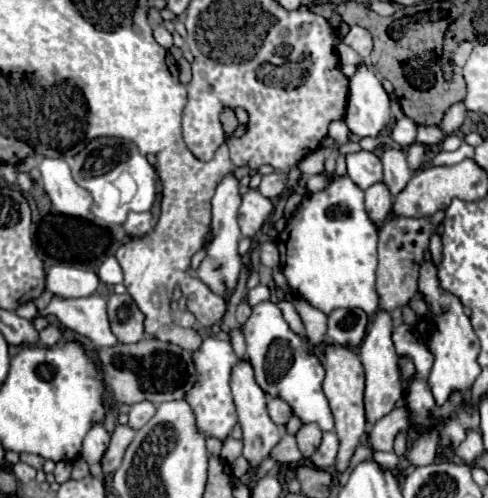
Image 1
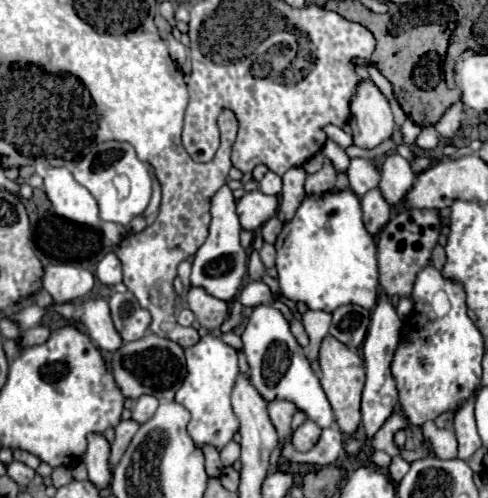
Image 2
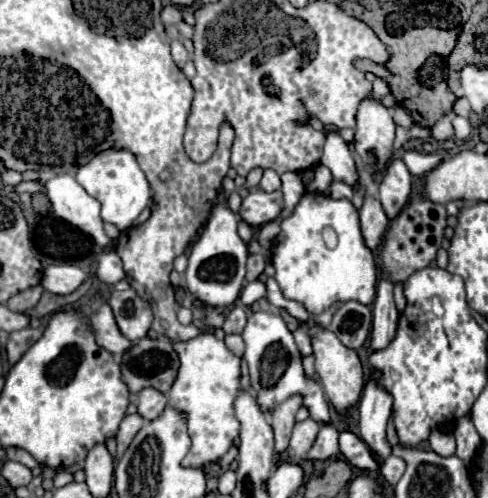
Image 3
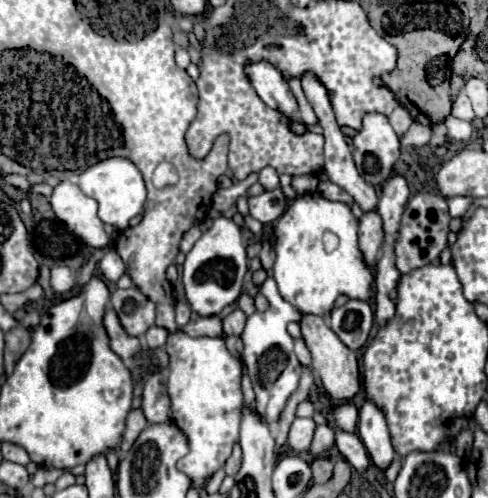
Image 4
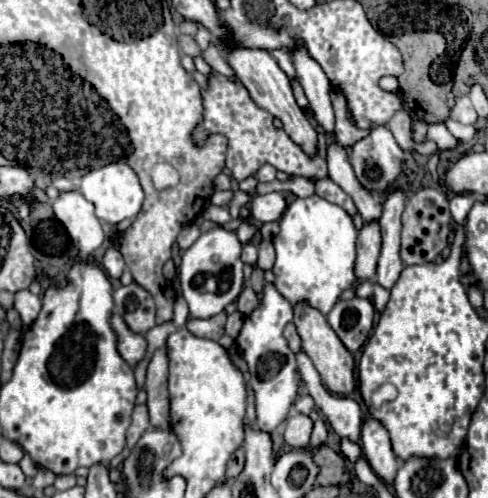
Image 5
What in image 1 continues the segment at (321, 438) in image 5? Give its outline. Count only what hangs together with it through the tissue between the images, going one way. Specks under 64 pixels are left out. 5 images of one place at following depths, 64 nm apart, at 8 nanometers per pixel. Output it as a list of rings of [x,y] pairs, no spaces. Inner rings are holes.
[[[326,432],[322,438],[322,444],[318,448],[318,452],[310,458],[318,468],[330,468],[336,460],[336,452],[338,452],[338,436],[334,432]]]

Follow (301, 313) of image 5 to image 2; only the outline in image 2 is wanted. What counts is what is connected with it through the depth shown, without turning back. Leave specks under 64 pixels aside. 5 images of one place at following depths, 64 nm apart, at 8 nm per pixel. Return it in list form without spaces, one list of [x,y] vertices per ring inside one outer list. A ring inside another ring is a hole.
[[[326,336],[322,340],[318,362],[322,370],[320,382],[326,396],[330,398],[336,424],[344,436],[354,436],[354,432],[360,428],[360,422],[362,422],[360,402],[362,402],[362,388],[364,388],[364,362],[356,350],[350,350],[338,340],[332,340],[332,336]]]

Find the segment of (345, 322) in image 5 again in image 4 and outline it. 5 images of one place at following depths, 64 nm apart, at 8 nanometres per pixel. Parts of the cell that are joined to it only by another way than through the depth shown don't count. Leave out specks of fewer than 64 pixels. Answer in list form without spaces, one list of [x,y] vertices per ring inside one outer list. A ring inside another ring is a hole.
[[[348,300],[344,306],[334,308],[330,314],[330,328],[350,350],[358,350],[366,344],[372,324],[372,306],[362,300]]]

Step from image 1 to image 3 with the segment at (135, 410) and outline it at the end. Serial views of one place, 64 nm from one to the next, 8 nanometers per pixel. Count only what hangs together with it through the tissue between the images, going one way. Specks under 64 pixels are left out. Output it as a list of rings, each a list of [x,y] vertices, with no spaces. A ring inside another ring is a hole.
[[[146,388],[144,392],[138,394],[138,414],[144,420],[152,420],[160,416],[166,402],[168,402],[166,396],[160,396],[160,392],[152,392],[152,388]]]

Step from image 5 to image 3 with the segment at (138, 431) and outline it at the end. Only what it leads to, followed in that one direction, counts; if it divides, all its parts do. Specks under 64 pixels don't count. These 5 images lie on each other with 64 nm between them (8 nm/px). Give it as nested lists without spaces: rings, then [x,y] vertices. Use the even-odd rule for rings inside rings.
[[[132,414],[132,416],[126,416],[116,432],[116,444],[118,444],[118,450],[116,450],[116,460],[126,452],[128,444],[132,442],[132,438],[136,436],[136,432],[142,428],[144,424],[144,418]]]

